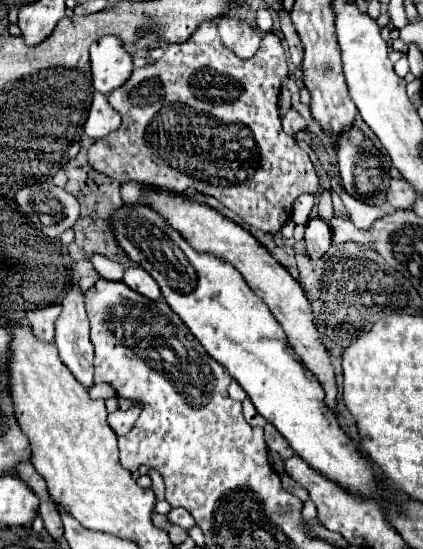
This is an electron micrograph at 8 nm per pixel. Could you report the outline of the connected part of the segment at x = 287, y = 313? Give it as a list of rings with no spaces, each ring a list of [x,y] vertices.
[[[159,191],[145,193],[145,199],[151,205],[151,209],[159,211],[159,215],[163,215],[169,225],[179,229],[179,233],[183,233],[183,237],[187,237],[187,241],[191,243],[193,249],[197,249],[199,253],[211,253],[215,257],[225,259],[243,275],[247,285],[257,293],[257,297],[261,297],[265,301],[265,305],[269,305],[269,311],[279,321],[279,325],[285,329],[285,335],[287,335],[293,351],[301,357],[305,367],[323,385],[327,407],[333,413],[337,413],[337,383],[335,383],[333,365],[329,361],[329,351],[323,347],[323,343],[319,339],[319,331],[313,323],[313,311],[311,311],[311,305],[303,293],[303,287],[291,277],[291,273],[249,231],[245,231],[241,225],[225,219],[221,213],[207,207],[205,203],[197,203],[197,201],[185,199],[181,195],[159,193]]]

